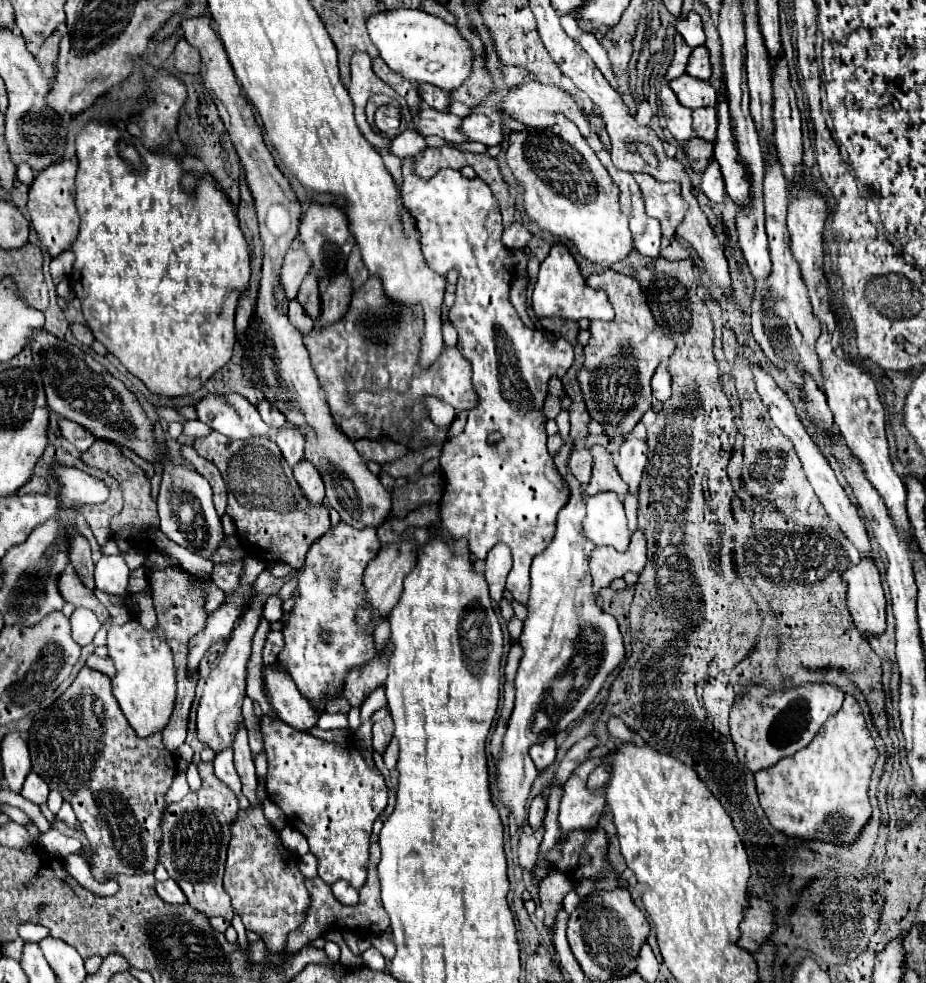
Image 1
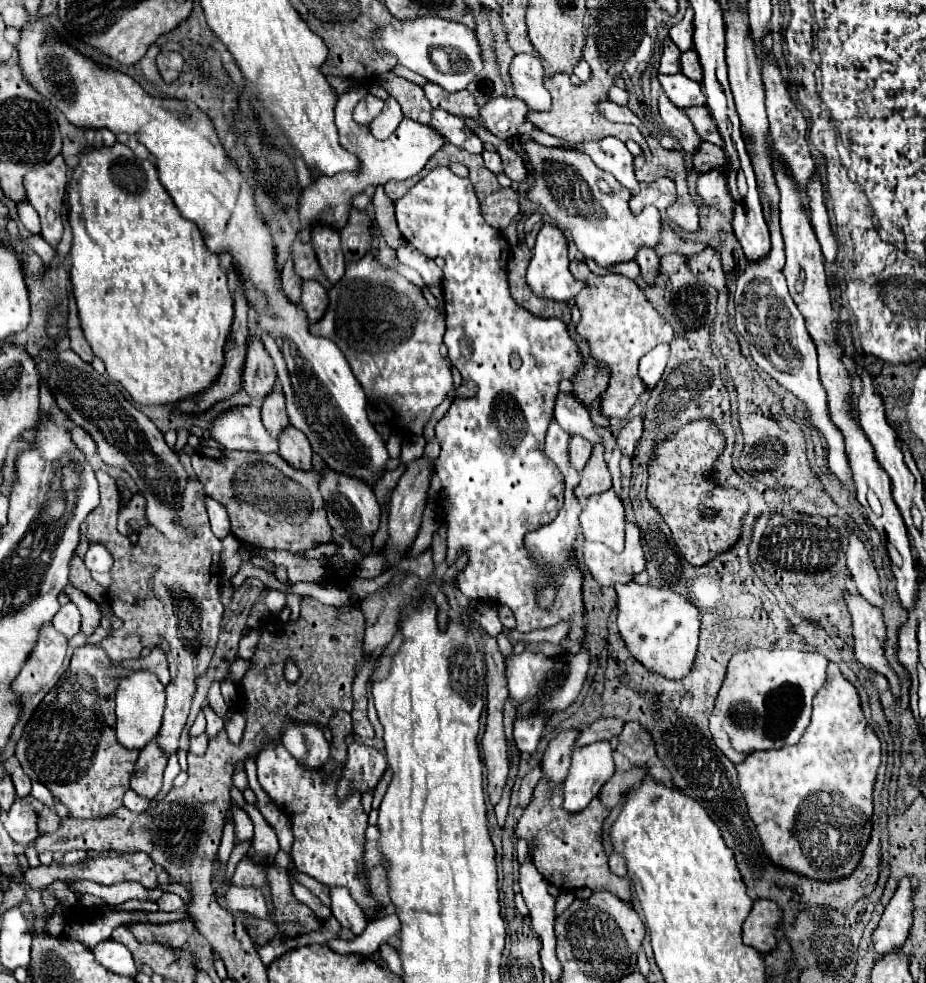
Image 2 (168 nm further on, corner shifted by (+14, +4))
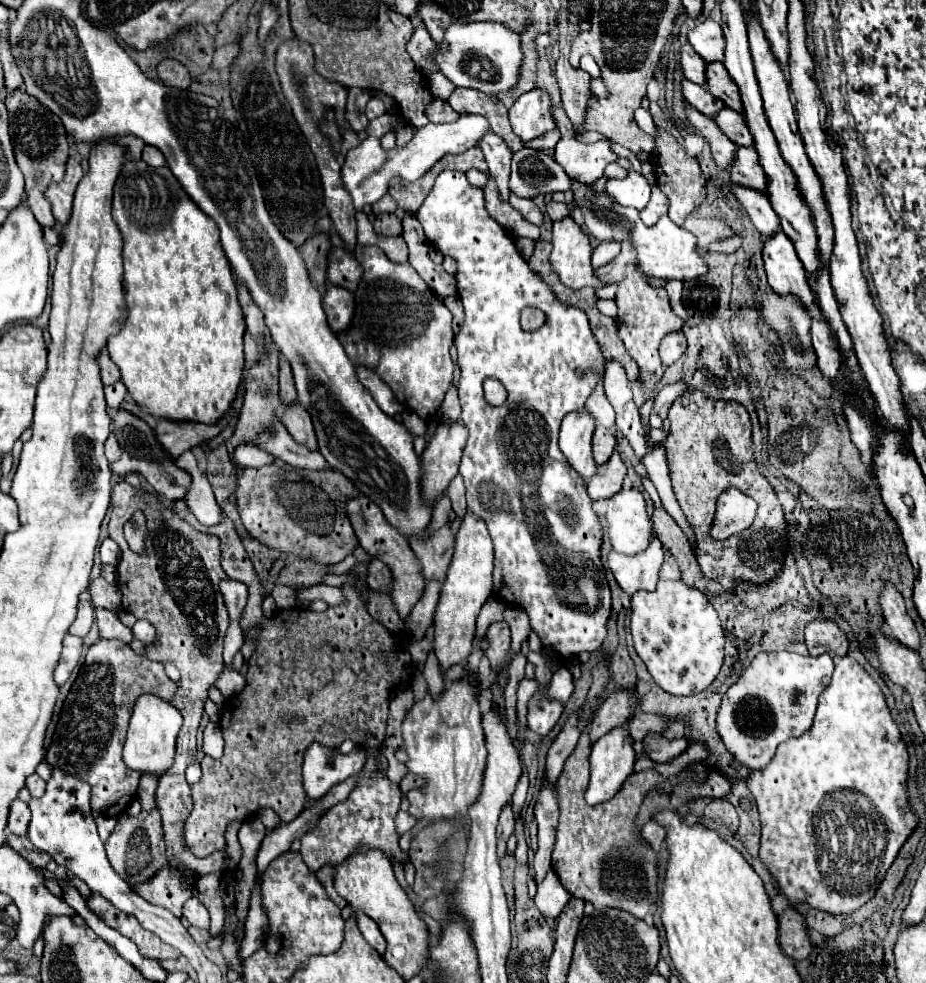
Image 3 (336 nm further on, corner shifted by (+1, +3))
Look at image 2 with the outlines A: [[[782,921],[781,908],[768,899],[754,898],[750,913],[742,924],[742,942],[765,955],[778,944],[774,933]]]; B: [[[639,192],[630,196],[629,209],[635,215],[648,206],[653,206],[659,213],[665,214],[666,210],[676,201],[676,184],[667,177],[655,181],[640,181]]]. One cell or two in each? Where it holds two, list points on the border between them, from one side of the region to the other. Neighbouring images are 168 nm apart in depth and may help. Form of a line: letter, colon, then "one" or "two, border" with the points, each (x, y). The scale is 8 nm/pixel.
A: one
B: one

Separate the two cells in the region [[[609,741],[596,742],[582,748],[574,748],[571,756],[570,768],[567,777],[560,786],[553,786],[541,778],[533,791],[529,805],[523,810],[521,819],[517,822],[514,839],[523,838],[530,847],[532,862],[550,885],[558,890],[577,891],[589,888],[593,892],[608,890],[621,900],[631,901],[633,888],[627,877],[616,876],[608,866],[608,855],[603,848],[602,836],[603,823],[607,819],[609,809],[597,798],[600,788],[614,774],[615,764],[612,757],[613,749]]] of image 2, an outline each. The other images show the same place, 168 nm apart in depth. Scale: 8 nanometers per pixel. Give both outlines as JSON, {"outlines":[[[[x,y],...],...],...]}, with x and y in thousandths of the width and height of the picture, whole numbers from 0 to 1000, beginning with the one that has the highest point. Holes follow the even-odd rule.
{"outlines":[[[[658,754],[620,761],[612,790],[607,797],[607,820],[614,827],[629,826],[663,787],[662,762]]],[[[584,791],[576,805],[571,819],[558,836],[555,854],[565,852],[572,862],[575,877],[594,900],[603,905],[623,906],[636,903],[640,907],[657,905],[671,916],[681,917],[684,903],[677,892],[665,891],[657,881],[657,870],[651,863],[651,837],[658,823],[644,811],[629,826],[614,827],[607,820],[607,799],[597,800]]]]}

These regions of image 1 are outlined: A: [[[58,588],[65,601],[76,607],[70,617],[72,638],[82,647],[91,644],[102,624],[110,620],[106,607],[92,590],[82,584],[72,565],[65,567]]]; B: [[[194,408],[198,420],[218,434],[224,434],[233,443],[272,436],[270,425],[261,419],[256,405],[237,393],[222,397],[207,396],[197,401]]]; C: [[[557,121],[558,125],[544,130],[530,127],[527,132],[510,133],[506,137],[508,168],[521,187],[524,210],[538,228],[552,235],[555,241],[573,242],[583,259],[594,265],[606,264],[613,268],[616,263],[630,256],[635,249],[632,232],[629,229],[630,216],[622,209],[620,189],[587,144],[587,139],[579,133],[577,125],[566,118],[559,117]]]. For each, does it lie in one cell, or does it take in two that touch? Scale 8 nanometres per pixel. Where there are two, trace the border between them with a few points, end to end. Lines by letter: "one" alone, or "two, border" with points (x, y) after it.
A: two, border (76, 608), (83, 606), (90, 609), (101, 625)
B: one
C: one

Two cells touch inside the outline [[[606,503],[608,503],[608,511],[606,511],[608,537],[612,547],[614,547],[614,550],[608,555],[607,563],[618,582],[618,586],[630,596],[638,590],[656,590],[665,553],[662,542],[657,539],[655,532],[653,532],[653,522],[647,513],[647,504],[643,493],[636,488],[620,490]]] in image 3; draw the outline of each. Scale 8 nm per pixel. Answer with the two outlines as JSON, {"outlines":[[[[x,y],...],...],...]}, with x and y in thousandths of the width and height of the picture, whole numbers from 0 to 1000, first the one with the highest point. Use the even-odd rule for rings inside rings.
{"outlines":[[[[687,496],[670,498],[654,512],[657,546],[662,561],[684,566],[698,560],[707,541],[694,502]]],[[[706,545],[699,558],[688,565],[680,566],[661,560],[656,573],[667,596],[681,606],[689,600],[708,600],[717,568],[715,551]]]]}

